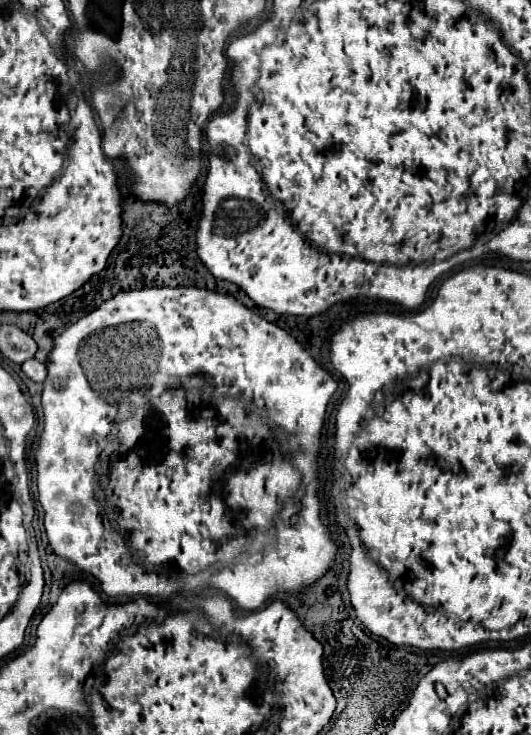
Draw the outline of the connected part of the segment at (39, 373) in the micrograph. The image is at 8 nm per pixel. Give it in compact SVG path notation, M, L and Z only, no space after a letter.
M30 358L30 360L22 362L20 368L34 382L44 382L44 378L46 378L46 366L42 362L38 362L36 358Z

